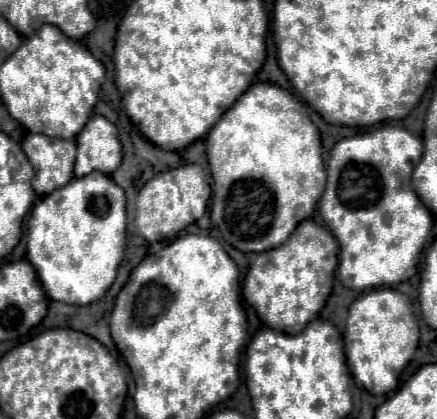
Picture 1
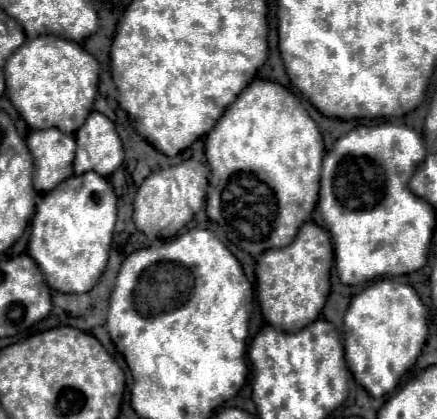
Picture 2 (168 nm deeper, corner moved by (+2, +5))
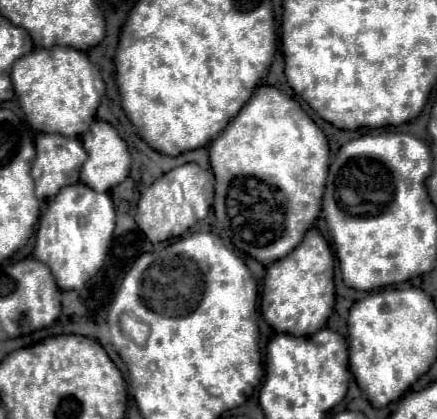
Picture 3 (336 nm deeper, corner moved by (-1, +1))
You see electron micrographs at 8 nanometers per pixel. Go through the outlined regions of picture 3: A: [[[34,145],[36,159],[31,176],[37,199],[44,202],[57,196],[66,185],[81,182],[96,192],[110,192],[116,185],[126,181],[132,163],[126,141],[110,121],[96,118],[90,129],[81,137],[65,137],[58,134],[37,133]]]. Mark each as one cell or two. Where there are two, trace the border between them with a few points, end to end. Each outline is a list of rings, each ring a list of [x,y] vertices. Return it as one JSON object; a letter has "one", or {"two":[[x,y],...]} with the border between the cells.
{"A":{"two":[[81,137],[81,144],[86,152],[86,159],[79,170],[80,181]]}}

